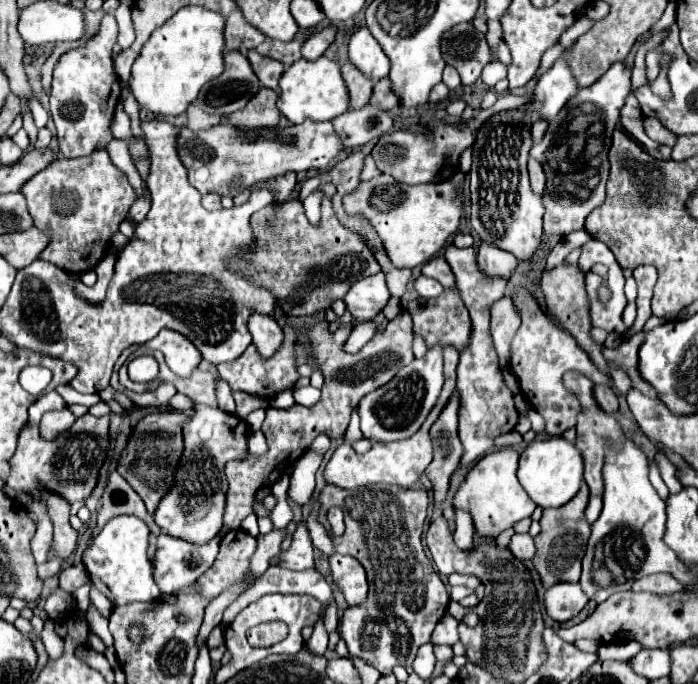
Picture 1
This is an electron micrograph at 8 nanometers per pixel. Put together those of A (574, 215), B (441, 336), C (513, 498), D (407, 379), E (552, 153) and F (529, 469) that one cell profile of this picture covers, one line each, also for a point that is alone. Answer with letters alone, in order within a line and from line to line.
A E
B
C
D
F

